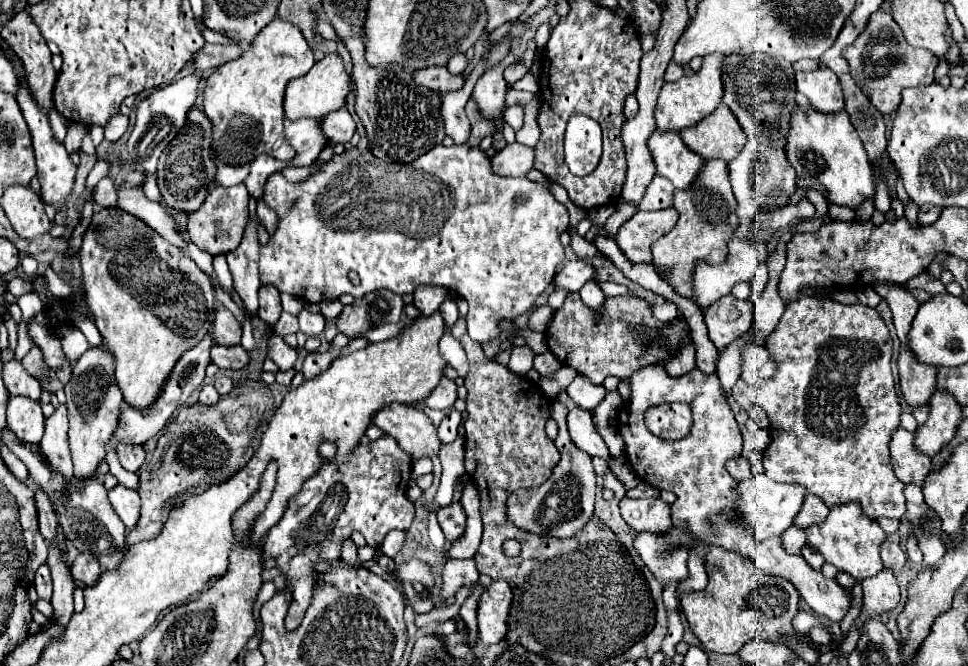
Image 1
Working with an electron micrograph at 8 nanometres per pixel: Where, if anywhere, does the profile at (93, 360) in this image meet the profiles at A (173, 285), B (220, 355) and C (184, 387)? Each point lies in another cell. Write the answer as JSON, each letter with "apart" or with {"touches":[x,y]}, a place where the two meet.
{"A":{"touches":[114,371]},"B":"apart","C":{"touches":[117,419]}}

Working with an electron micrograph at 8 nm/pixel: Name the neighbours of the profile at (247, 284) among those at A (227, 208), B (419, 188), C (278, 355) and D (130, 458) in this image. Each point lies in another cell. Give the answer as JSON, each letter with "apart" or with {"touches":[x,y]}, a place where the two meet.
{"A":{"touches":[240,239]},"B":{"touches":[257,266]},"C":"apart","D":"apart"}

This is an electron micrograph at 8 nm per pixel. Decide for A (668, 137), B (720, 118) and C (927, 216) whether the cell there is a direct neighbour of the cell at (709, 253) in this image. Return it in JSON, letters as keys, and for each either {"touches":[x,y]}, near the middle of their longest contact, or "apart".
{"A":{"touches":[694,178]},"B":{"touches":[716,158]},"C":"apart"}

